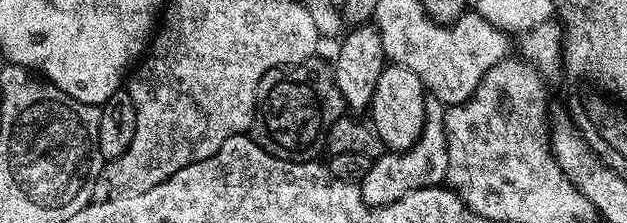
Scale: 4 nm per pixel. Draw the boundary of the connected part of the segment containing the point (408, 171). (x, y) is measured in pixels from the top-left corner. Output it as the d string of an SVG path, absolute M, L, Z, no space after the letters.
M428 97L424 101L424 124L418 141L409 151L385 153L374 159L366 177L358 186L365 203L369 207L381 207L414 193L414 189L441 186L448 178L448 154L446 153L446 133L444 132L445 104L436 98Z

